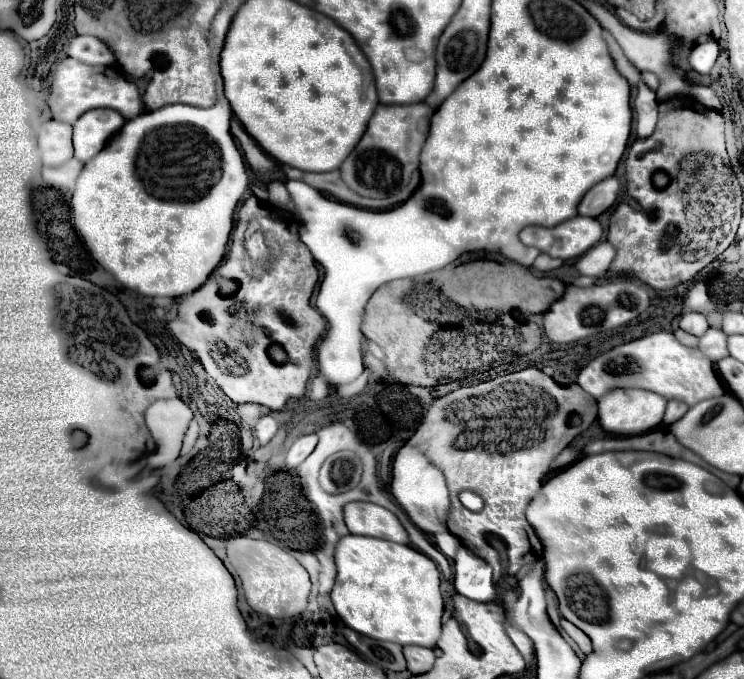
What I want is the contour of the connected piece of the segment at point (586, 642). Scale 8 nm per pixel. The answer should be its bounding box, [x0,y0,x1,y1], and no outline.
[560,619,592,653]

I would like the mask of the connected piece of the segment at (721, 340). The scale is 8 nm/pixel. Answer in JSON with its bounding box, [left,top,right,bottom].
[698,329,728,361]

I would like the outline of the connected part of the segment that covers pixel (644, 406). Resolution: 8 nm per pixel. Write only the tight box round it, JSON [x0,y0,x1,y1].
[598,389,666,435]

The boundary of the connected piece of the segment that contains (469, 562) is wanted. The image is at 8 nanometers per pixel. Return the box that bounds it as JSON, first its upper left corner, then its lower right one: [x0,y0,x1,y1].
[454,547,498,601]

